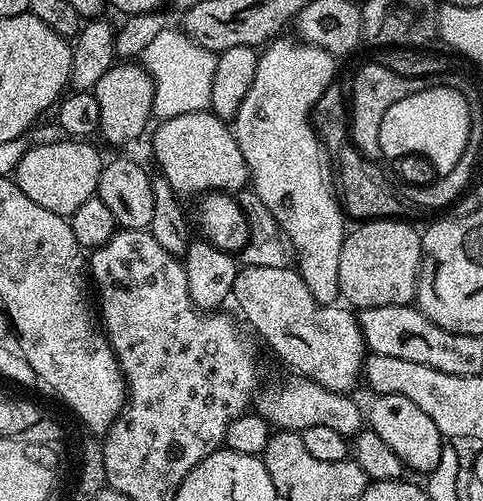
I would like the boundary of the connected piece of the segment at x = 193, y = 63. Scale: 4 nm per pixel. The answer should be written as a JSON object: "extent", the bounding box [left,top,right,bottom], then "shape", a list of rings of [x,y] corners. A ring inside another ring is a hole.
{"extent":[141,29,216,120],"shape":[[[168,29],[157,33],[157,38],[143,50],[141,56],[141,66],[151,74],[155,86],[153,115],[156,120],[181,117],[181,113],[197,113],[210,108],[215,56],[216,52],[203,48],[182,30]]]}

